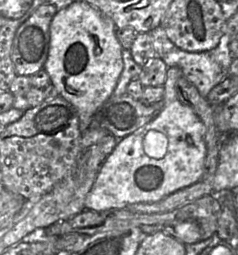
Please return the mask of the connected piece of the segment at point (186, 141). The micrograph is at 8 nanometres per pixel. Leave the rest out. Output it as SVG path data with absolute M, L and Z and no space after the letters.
M168 67L162 111L139 130L118 140L85 199L85 209L104 211L124 209L134 203L157 202L202 179L207 152L205 127L197 114L177 97L176 82L181 76L180 68Z

